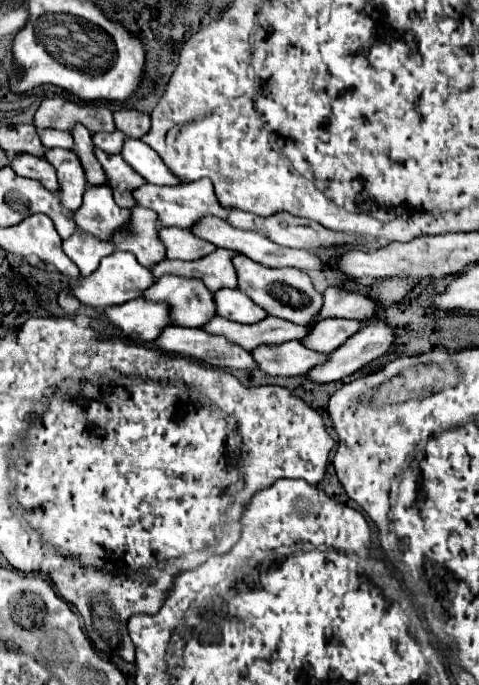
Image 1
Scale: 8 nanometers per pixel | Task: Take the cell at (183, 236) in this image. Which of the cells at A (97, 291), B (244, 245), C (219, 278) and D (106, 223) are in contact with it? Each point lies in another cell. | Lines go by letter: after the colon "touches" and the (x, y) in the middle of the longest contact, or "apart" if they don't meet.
A: apart
B: touches (202, 238)
C: touches (190, 260)
D: apart

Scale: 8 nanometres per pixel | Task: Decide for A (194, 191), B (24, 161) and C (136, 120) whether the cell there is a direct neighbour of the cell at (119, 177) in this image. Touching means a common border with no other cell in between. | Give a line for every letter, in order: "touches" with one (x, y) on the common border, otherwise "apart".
A: touches (133, 189)
B: apart
C: apart

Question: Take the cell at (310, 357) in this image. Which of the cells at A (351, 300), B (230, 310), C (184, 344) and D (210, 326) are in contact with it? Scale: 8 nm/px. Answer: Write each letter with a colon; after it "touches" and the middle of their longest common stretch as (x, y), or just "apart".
A: apart
B: apart
C: touches (253, 359)
D: touches (273, 343)

